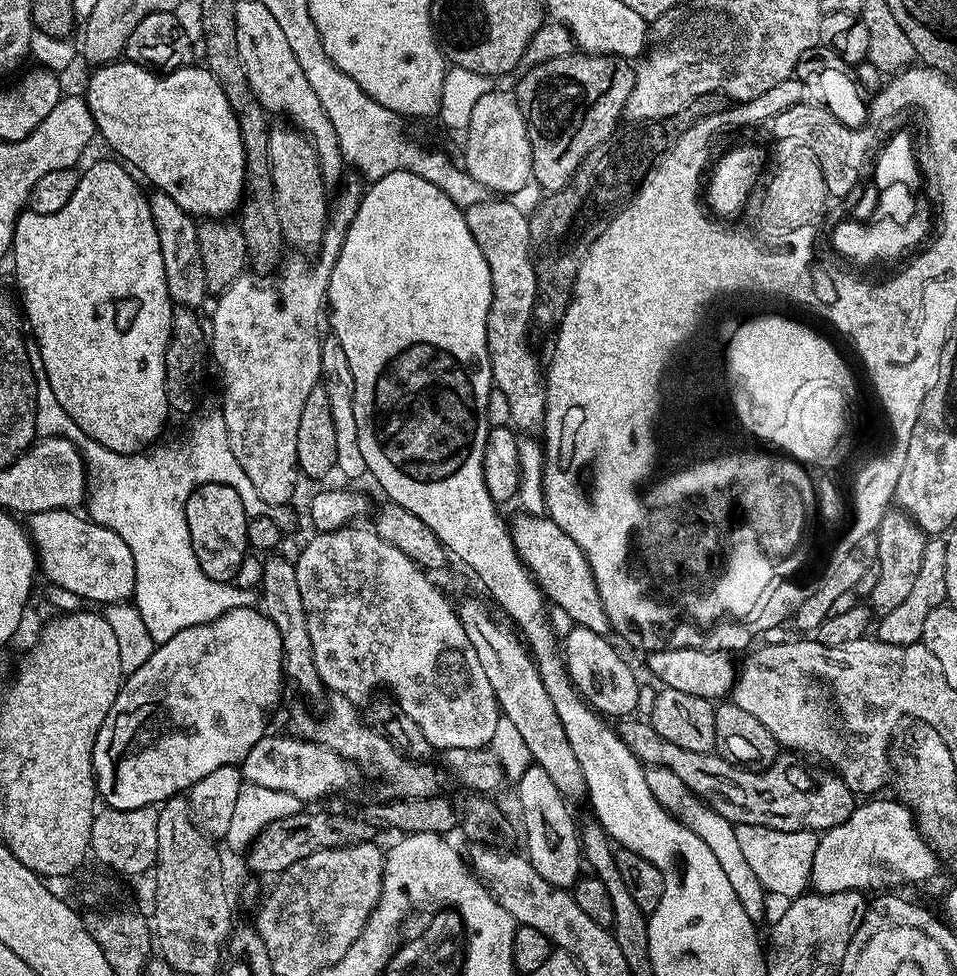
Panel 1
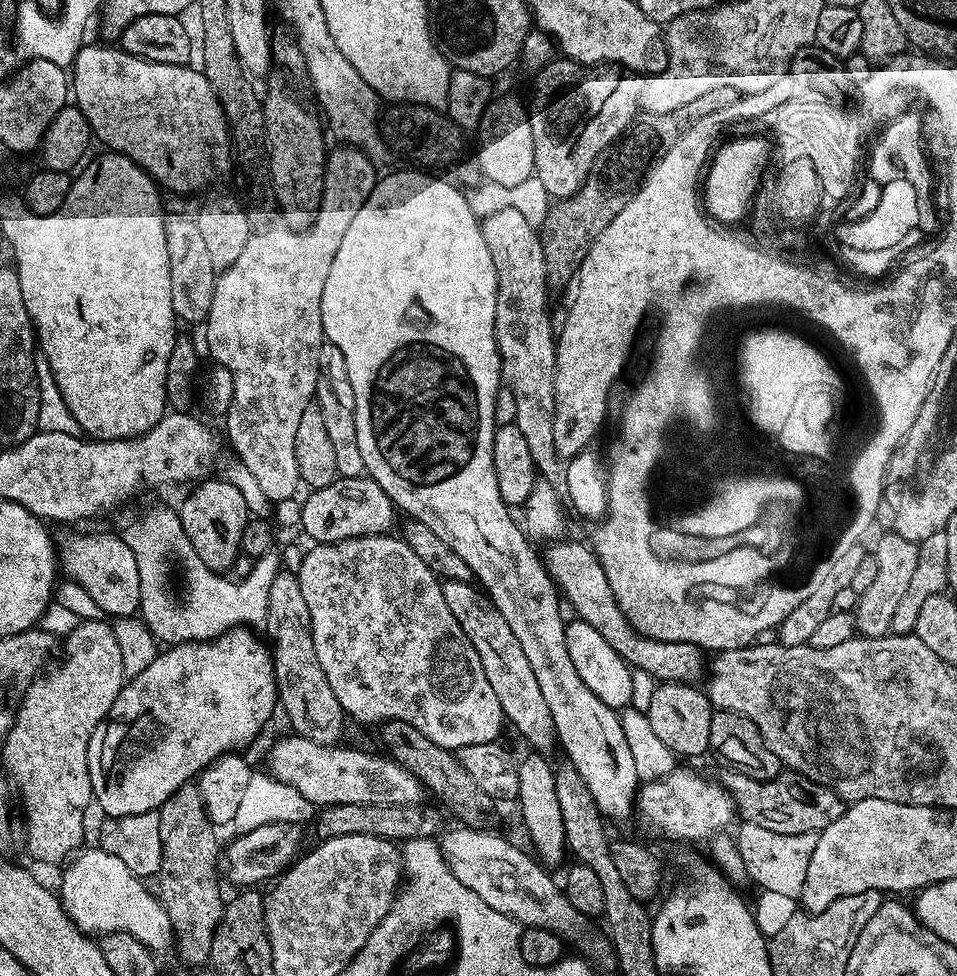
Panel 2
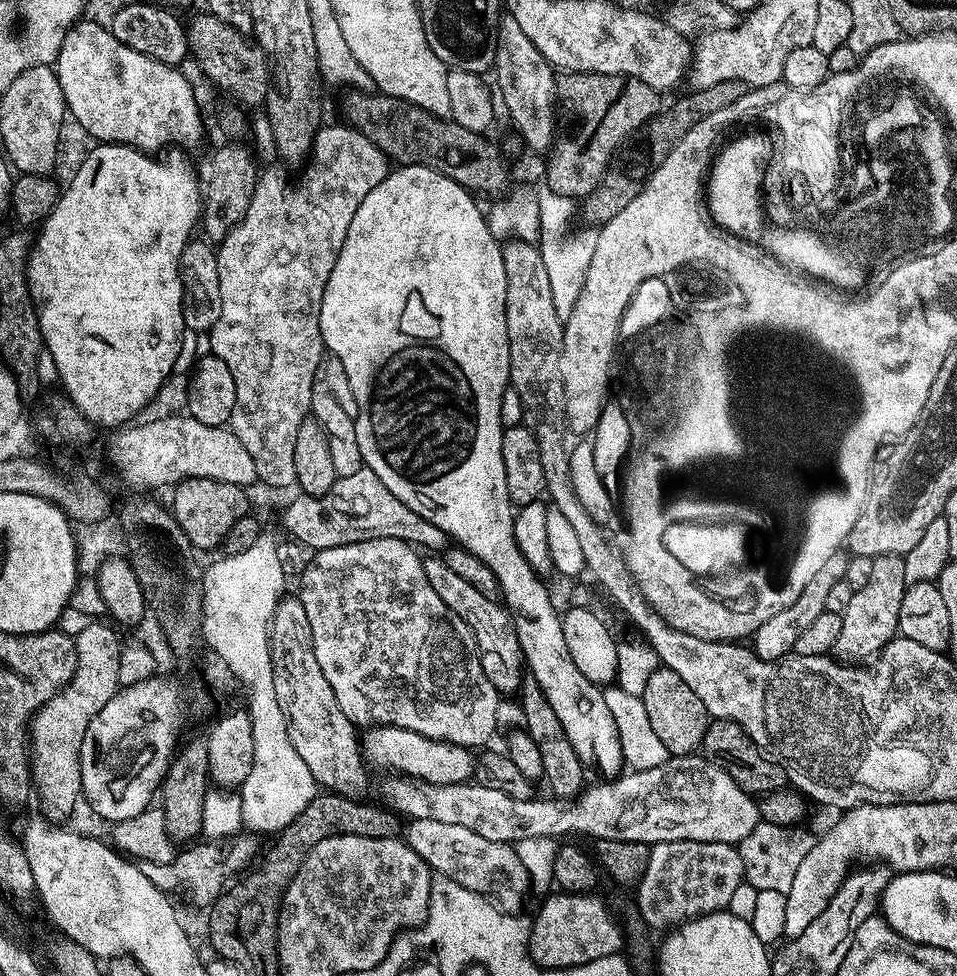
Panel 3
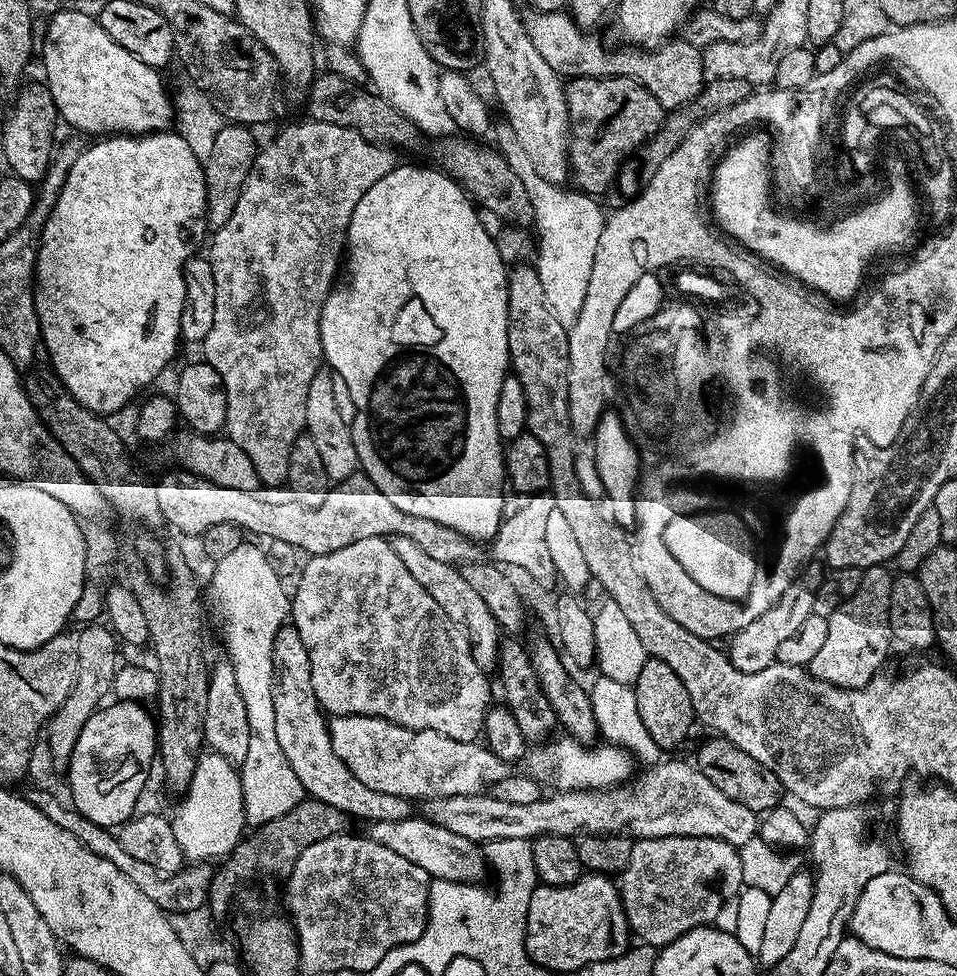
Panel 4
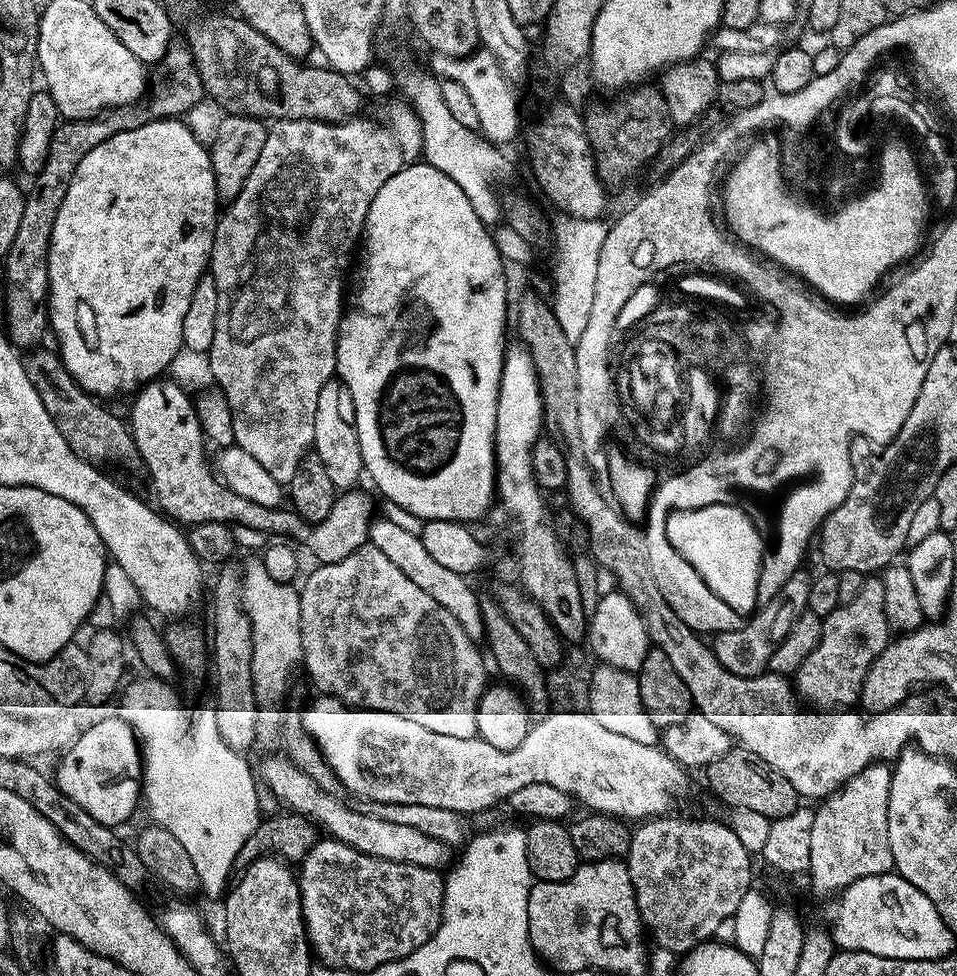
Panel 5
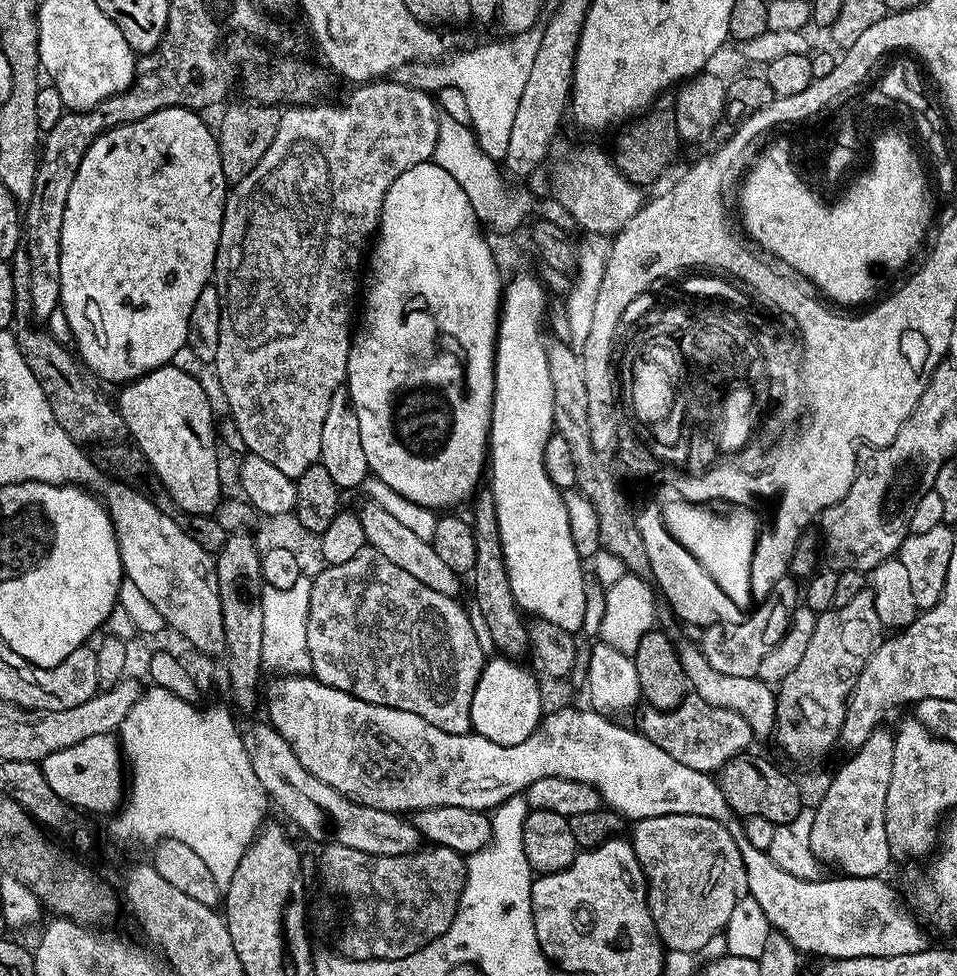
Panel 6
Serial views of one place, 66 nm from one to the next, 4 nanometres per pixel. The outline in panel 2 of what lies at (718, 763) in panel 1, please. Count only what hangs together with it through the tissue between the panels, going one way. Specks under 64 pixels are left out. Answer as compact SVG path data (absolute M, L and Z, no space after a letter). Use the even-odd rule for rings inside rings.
M739 770L728 771L718 776L718 783L732 795L739 819L745 824L762 826L778 834L819 834L844 813L846 804L838 794L799 775L781 774L773 780L755 780Z

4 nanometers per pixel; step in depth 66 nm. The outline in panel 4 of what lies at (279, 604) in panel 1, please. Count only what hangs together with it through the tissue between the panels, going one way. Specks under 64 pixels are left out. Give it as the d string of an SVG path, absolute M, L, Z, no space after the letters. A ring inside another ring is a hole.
M284 626L275 633L274 638L276 638L276 646L274 648L273 645L272 648L273 655L274 652L276 654L274 684L278 689L275 693L274 707L278 740L307 795L311 799L321 800L342 810L350 818L357 816L365 822L373 820L398 822L413 819L413 801L407 796L382 794L378 790L370 790L348 768L343 757L336 753L336 747L332 745L330 720L316 696L310 654L300 631L294 626Z

